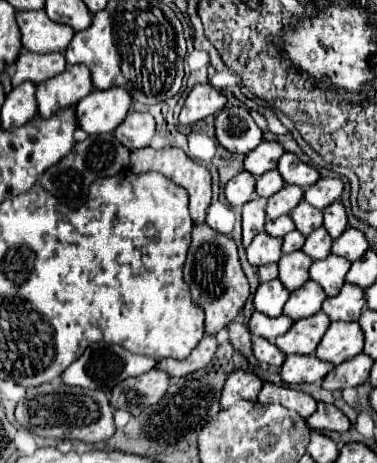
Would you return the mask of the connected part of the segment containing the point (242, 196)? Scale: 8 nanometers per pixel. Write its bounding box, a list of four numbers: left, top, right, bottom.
[224,170,256,206]

